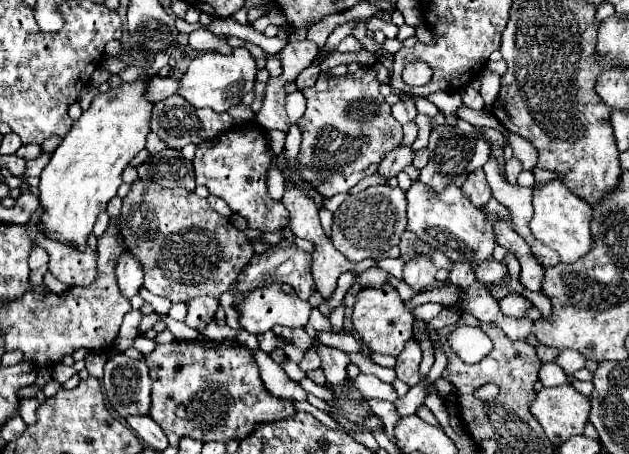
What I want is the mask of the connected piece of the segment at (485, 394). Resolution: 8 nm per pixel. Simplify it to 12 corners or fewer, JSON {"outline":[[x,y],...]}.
{"outline":[[491,383],[475,389],[479,401],[493,401],[499,395]]}

